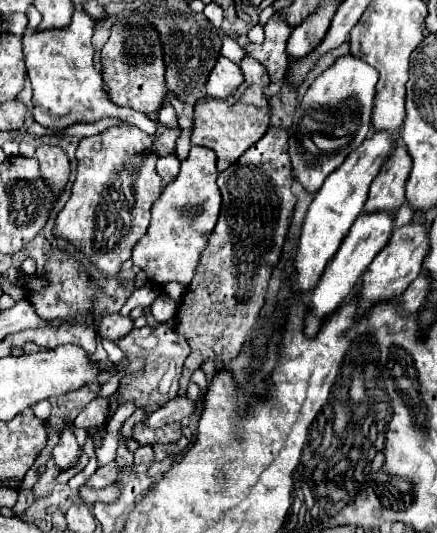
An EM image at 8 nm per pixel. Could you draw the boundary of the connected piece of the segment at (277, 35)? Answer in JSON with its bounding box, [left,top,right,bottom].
[251,16,293,96]

